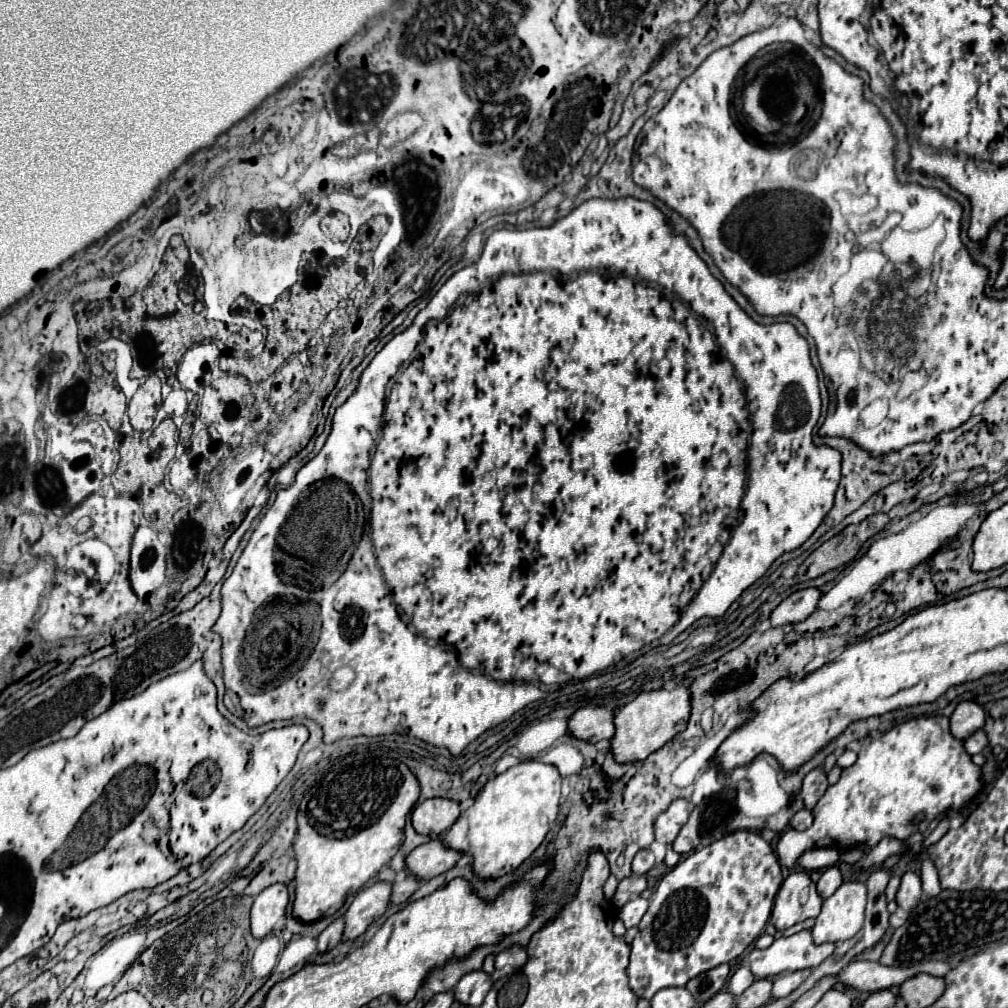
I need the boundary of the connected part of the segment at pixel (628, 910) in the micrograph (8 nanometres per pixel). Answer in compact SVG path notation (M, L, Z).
M635 897L635 899L631 899L625 907L621 907L619 919L625 923L627 929L629 929L629 927L635 927L635 925L639 925L643 913L647 911L647 905L649 905L649 903L647 903L645 897Z

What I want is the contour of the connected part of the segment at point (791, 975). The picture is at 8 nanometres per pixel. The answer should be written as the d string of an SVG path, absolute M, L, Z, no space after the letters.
M809 969L781 973L781 975L773 981L773 997L779 999L779 997L789 995L789 993L795 991L795 989L797 989L797 987L807 979L807 977L809 977Z

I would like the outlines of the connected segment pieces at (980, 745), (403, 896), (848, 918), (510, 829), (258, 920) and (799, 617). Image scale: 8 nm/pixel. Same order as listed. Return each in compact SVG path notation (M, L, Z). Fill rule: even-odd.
M983 729L965 739L965 751L967 751L969 755L981 753L981 751L985 749L985 745L987 745L987 737L985 737L985 731L983 731Z
M409 877L401 883L393 883L393 891L391 891L391 899L389 899L389 905L399 905L403 901L407 901L415 889L419 887L419 881L415 877Z
M845 881L831 897L823 901L823 909L815 919L813 941L845 941L853 937L863 923L867 903L867 887L861 881Z
M539 759L521 761L505 773L489 779L471 809L463 811L441 837L447 849L471 855L473 873L479 879L497 879L515 871L545 839L559 811L561 775Z
M273 883L263 889L251 907L251 933L261 939L271 933L273 925L285 915L289 903L289 891L283 883Z
M809 587L809 589L801 589L801 591L791 593L771 613L771 625L779 627L779 625L789 625L789 623L805 621L817 609L817 603L819 603L821 595L823 593L817 587Z

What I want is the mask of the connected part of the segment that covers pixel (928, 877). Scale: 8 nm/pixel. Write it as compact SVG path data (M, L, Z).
M929 857L923 859L923 865L921 865L921 883L923 883L923 893L929 895L929 897L933 897L933 895L937 895L941 891L935 863Z

